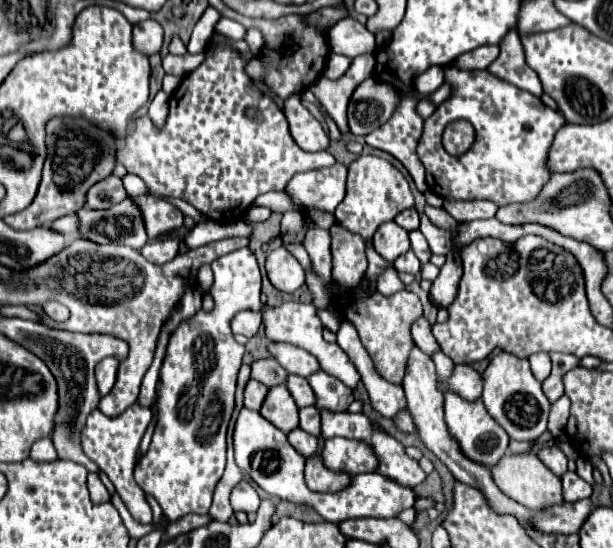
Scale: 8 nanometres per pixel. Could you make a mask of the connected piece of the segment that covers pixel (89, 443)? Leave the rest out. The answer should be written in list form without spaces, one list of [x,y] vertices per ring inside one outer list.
[[[134,403],[132,407],[128,407],[128,411],[124,411],[118,417],[106,417],[102,415],[98,409],[90,413],[86,427],[84,427],[84,435],[82,435],[82,445],[84,445],[84,453],[96,461],[100,465],[100,469],[108,475],[108,479],[114,483],[116,493],[122,497],[124,505],[128,507],[128,511],[132,513],[132,517],[138,523],[152,523],[152,511],[150,505],[146,503],[146,495],[144,491],[138,487],[138,483],[134,481],[134,467],[136,467],[136,451],[140,445],[140,439],[148,427],[152,419],[152,411],[146,407],[140,407],[138,403]]]

